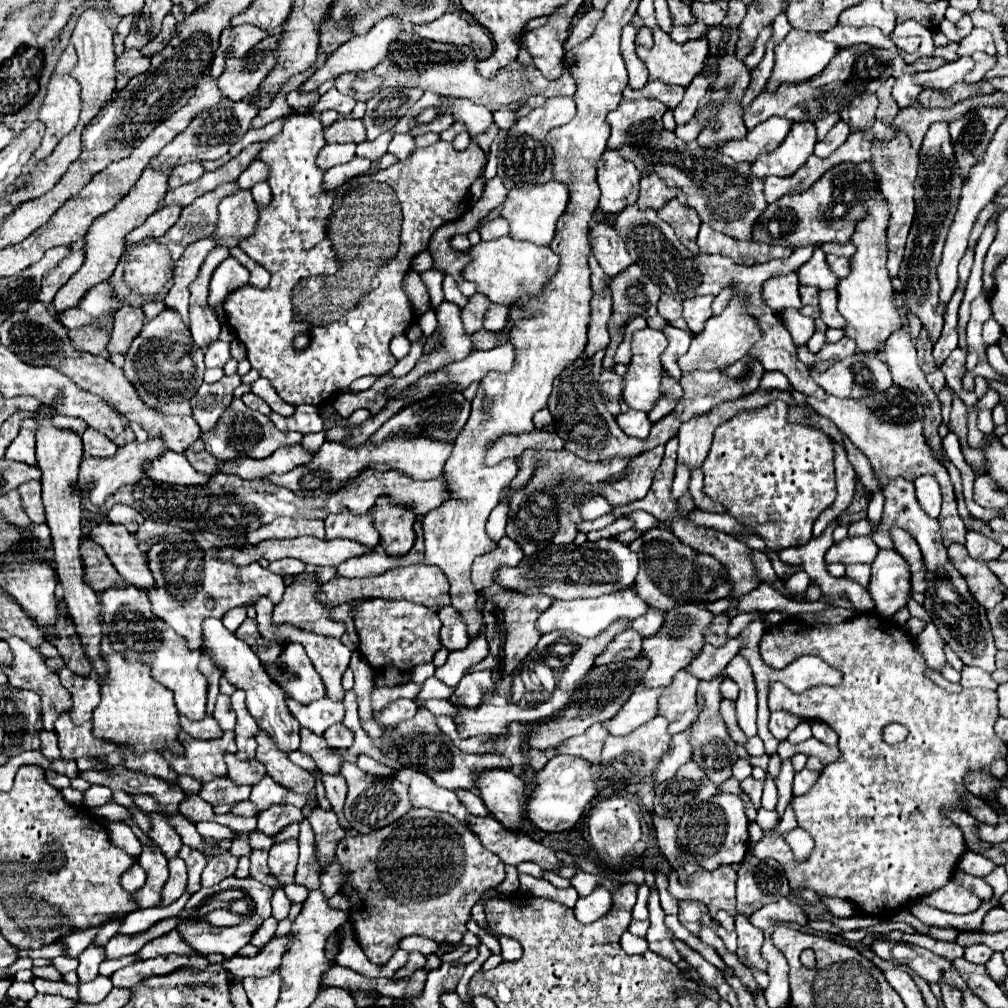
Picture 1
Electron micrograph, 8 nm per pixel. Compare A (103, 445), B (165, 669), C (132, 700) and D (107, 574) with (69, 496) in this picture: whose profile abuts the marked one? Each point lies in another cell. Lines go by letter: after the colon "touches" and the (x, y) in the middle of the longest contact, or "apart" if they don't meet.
A: touches (82, 445)
B: touches (104, 629)
C: touches (103, 664)
D: touches (82, 568)

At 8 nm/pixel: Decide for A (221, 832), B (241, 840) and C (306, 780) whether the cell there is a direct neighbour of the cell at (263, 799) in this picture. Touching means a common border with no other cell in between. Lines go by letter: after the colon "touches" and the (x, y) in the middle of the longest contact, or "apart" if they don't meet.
A: apart
B: apart
C: touches (284, 785)

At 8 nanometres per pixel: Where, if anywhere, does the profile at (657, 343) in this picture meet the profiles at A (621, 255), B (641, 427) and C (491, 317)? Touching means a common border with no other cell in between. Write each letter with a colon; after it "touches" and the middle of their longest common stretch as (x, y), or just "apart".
A: apart
B: touches (638, 410)
C: apart

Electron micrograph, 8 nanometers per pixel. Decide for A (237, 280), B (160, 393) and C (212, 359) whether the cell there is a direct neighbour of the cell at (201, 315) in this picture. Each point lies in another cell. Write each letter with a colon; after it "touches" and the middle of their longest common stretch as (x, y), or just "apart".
A: touches (209, 285)
B: touches (193, 339)
C: touches (211, 343)

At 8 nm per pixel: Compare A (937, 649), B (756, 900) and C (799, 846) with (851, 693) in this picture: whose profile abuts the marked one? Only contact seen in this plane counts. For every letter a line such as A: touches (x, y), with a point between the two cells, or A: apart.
A: touches (920, 651)
B: touches (778, 863)
C: touches (792, 848)

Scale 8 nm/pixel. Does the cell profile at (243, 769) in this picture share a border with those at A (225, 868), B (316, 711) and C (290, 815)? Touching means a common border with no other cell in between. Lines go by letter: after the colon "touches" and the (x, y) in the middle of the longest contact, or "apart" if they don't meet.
A: apart
B: apart
C: apart

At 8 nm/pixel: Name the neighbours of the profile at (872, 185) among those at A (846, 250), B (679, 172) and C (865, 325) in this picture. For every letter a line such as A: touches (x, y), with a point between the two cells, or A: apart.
A: touches (835, 242)
B: touches (757, 221)
C: touches (864, 216)

